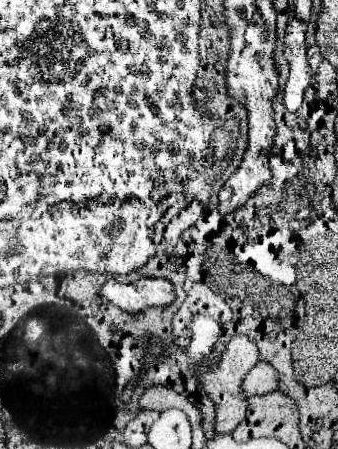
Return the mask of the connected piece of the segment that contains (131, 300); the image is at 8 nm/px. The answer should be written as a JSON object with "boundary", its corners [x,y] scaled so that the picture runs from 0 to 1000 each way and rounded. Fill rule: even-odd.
{"boundary":[[[420,617],[402,630],[355,630],[325,621],[302,639],[302,657],[379,697],[414,697],[432,684],[497,679],[521,661],[515,635],[497,621],[444,617]]]}

